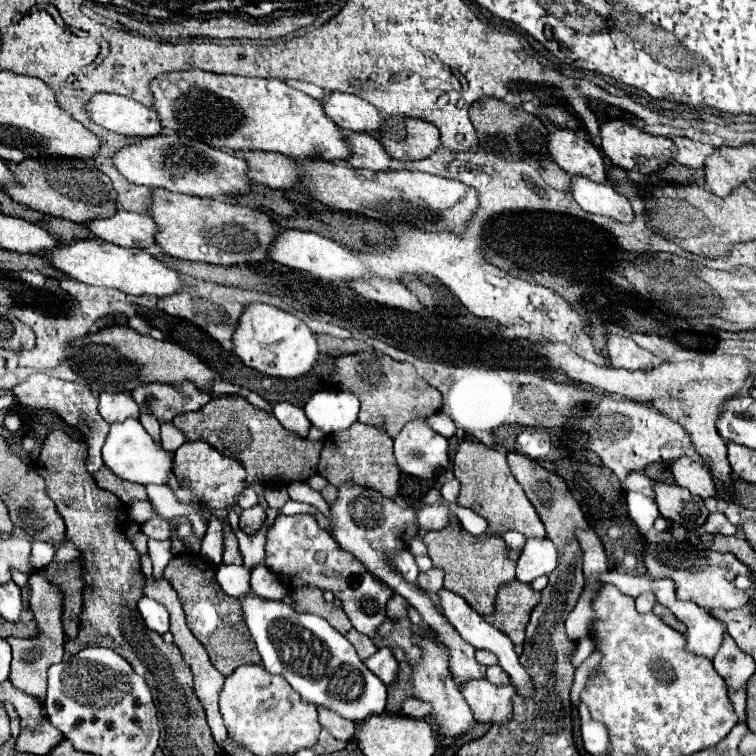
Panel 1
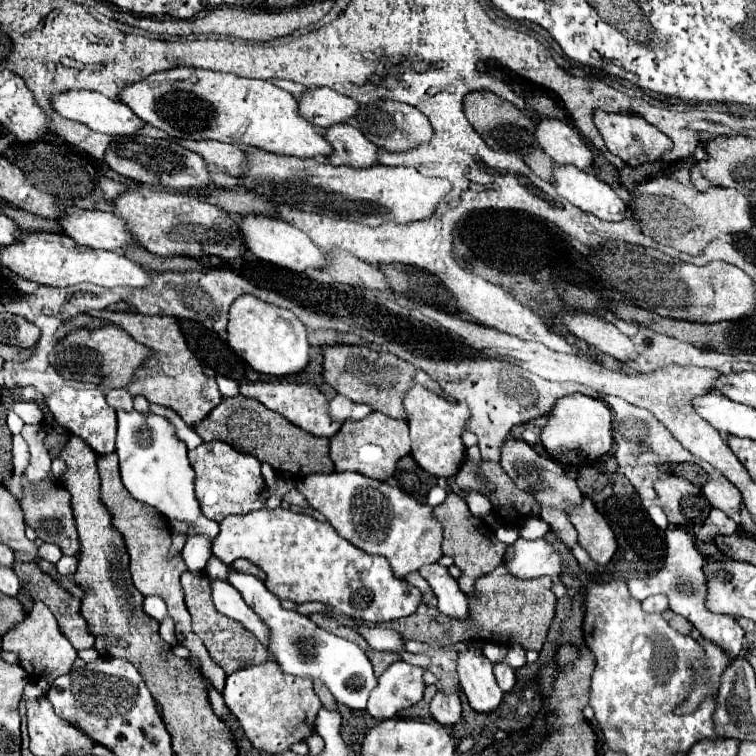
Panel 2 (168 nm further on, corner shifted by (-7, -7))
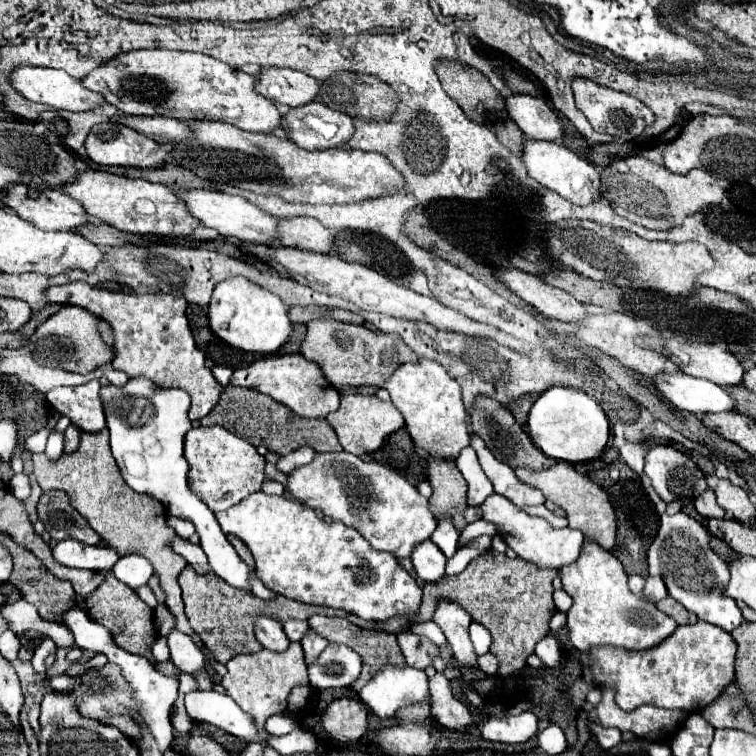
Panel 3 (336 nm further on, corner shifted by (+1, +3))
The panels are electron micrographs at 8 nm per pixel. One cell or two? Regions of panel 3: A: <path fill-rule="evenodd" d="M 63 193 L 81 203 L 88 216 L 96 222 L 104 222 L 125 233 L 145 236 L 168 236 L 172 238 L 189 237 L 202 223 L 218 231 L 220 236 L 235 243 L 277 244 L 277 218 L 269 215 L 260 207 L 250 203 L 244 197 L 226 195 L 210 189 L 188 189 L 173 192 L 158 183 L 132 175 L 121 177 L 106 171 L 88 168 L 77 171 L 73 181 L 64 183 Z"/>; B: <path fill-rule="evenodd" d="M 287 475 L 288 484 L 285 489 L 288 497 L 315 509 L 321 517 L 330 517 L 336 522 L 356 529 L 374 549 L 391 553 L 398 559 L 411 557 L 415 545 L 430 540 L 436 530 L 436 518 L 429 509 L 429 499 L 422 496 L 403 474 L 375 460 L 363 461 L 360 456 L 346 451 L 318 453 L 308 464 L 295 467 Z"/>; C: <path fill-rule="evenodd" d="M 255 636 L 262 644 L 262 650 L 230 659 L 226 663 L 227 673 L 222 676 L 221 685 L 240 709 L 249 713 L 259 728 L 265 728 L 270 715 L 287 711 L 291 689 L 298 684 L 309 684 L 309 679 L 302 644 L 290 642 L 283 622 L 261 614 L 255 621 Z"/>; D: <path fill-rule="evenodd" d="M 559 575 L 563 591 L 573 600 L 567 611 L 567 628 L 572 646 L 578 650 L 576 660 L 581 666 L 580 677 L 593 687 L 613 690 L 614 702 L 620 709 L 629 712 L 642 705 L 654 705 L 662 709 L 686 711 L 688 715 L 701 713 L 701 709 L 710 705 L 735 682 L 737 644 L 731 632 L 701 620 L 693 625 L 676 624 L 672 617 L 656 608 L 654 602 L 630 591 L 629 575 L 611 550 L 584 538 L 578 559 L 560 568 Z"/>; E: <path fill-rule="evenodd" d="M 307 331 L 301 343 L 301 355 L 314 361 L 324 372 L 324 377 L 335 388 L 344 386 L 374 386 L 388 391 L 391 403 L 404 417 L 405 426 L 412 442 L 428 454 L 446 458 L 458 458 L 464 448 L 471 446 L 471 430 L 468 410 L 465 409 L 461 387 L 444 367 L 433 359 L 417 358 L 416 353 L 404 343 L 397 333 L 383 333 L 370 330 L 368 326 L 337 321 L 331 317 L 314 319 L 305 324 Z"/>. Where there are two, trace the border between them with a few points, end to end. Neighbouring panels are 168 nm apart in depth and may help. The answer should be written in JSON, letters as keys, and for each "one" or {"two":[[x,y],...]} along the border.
{"A":{"two":[[175,192],[185,208],[201,223]]},"B":"one","C":{"two":[[291,642],[282,651],[263,648]]},"D":{"two":[[679,626],[648,649],[627,650],[615,645],[595,645],[587,651],[578,652]]},"E":{"two":[[417,360],[403,362],[399,365],[384,380],[383,386]]}}

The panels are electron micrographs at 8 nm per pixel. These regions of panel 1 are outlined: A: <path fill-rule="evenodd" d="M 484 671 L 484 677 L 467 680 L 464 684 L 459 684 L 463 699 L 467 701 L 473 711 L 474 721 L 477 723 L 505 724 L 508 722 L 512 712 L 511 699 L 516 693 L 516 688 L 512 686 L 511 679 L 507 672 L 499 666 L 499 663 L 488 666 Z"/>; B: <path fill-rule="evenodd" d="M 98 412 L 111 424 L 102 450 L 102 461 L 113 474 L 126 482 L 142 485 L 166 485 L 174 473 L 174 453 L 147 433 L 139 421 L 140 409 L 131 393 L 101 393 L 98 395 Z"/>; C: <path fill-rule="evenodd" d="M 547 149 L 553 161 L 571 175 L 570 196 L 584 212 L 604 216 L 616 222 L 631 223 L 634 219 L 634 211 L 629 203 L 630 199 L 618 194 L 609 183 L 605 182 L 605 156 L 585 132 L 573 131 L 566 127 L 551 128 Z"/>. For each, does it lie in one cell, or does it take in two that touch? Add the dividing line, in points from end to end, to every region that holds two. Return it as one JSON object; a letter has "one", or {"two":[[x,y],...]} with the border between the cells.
{"A":{"two":[[484,677],[497,685],[509,684]]},"B":{"two":[[137,418],[127,417],[122,421],[110,423]]},"C":{"two":[[571,175],[585,175],[595,181],[604,182]]}}

